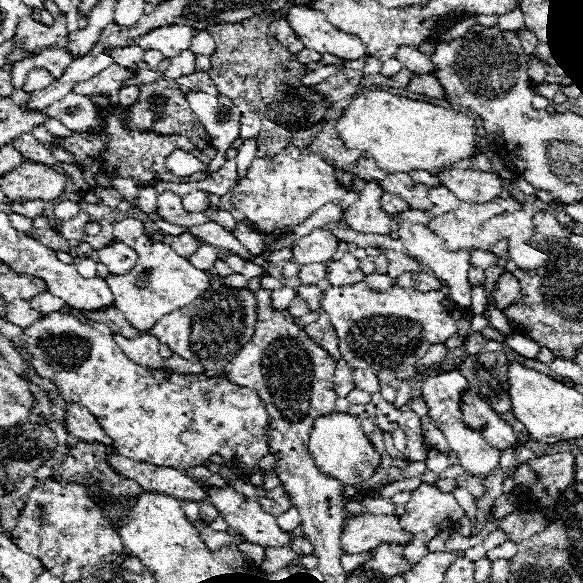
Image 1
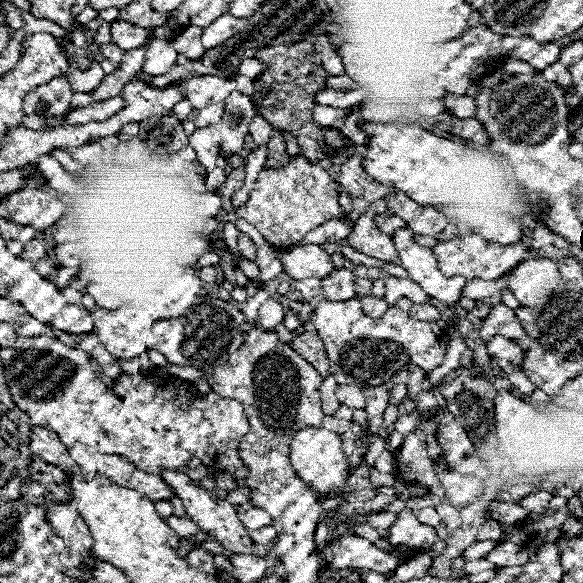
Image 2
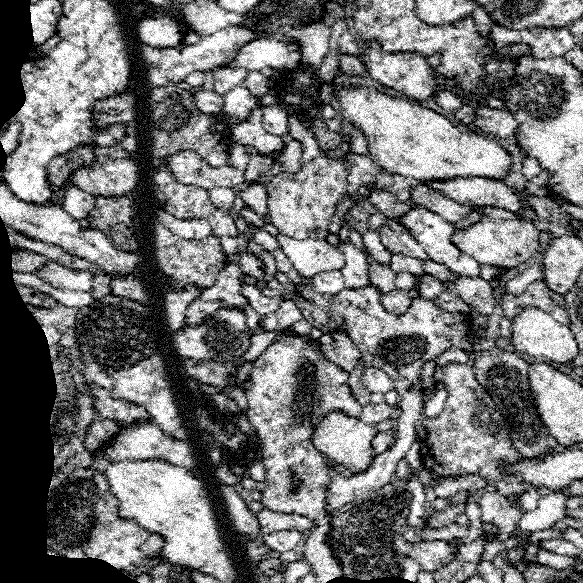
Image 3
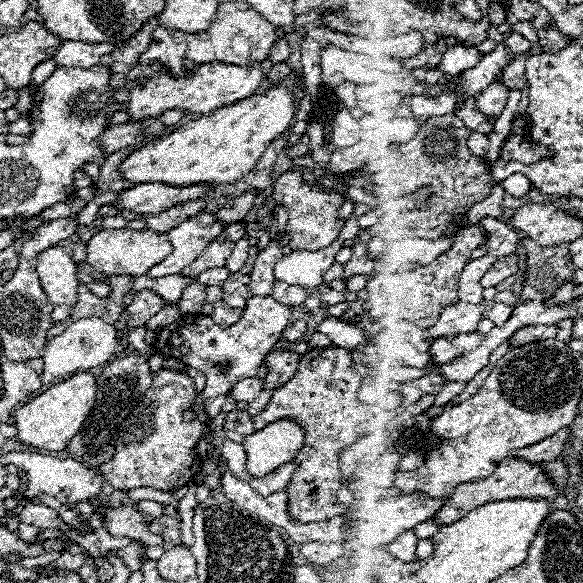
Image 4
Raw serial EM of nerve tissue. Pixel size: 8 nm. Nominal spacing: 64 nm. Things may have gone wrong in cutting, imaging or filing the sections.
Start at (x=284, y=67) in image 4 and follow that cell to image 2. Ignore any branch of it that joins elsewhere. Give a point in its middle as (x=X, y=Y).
(x=345, y=83)

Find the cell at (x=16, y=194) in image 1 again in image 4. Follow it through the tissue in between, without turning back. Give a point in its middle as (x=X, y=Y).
(x=547, y=225)

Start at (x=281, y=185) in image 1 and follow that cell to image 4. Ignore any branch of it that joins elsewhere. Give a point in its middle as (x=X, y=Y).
(x=312, y=223)

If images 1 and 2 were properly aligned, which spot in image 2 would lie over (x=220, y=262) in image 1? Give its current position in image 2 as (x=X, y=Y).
(x=219, y=271)

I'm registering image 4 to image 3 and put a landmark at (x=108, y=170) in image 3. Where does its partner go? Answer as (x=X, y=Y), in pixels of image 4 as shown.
(x=552, y=216)

